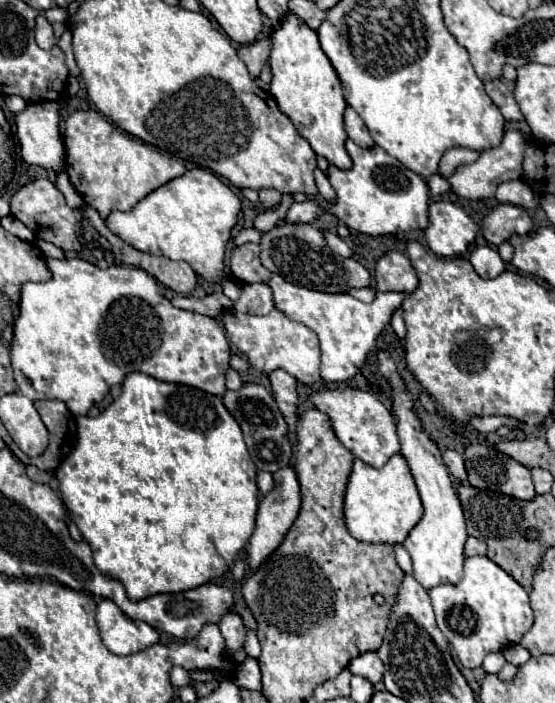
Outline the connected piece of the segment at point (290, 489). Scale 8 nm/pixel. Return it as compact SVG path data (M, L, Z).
M285 467L281 471L277 471L273 475L275 479L275 487L269 495L263 495L259 501L259 509L257 509L257 527L249 539L247 549L247 562L249 569L255 571L257 567L261 567L261 563L265 563L265 559L281 545L285 533L289 531L289 527L293 525L293 521L297 519L299 507L301 507L301 493L299 493L299 483L297 483L297 475L291 467Z

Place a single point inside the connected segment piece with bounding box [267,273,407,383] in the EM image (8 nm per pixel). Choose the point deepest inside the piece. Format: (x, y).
(348, 328)

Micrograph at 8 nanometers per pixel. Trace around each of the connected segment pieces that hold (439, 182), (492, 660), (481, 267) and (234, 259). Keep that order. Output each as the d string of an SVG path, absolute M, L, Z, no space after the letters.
M441 175L429 177L427 179L427 185L429 185L429 189L431 189L433 195L445 195L445 193L451 191L451 183L445 177L441 177Z
M497 651L497 653L489 653L489 655L485 657L485 661L483 661L483 669L485 669L485 673L499 673L503 665L505 665L505 657L503 657L501 651Z
M477 247L471 257L469 257L473 269L477 271L477 275L481 275L483 279L495 279L497 275L501 275L501 271L505 271L505 265L497 253L495 247Z
M245 243L235 247L231 253L231 275L241 283L265 283L271 277L271 271L265 269L259 261L259 245Z

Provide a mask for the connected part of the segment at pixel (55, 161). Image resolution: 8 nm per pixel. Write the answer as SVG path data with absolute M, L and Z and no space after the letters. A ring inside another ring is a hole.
M39 101L27 103L19 113L13 113L17 125L17 137L21 145L21 155L29 165L41 165L45 169L59 171L63 167L63 145L59 141L59 103L57 101Z

